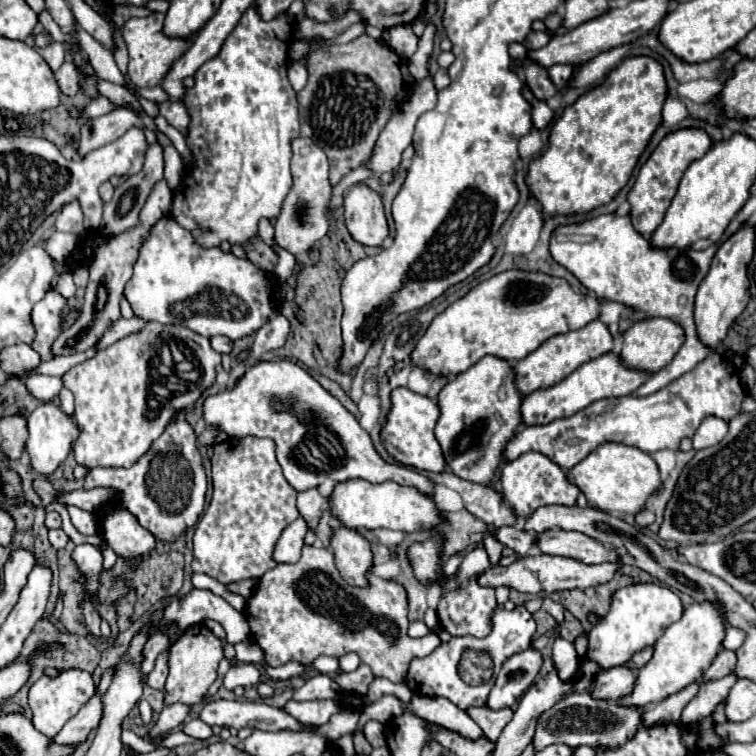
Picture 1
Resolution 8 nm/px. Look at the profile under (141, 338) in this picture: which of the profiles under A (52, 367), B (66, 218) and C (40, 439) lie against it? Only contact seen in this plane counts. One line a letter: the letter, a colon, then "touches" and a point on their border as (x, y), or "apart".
A: touches (78, 363)
B: apart
C: touches (78, 433)

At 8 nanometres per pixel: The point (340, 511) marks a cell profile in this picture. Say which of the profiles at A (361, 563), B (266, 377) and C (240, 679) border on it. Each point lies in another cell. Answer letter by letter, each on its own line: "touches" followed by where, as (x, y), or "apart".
A: touches (348, 527)
B: touches (385, 481)
C: apart

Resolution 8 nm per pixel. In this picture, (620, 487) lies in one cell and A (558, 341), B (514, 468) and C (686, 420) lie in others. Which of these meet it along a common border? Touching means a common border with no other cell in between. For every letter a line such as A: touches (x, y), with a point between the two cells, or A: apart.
A: apart
B: touches (572, 483)
C: touches (604, 443)

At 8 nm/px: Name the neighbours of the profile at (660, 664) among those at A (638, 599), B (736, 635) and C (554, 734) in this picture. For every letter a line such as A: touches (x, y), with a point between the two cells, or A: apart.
A: touches (670, 625)
B: touches (724, 636)
C: touches (631, 706)

